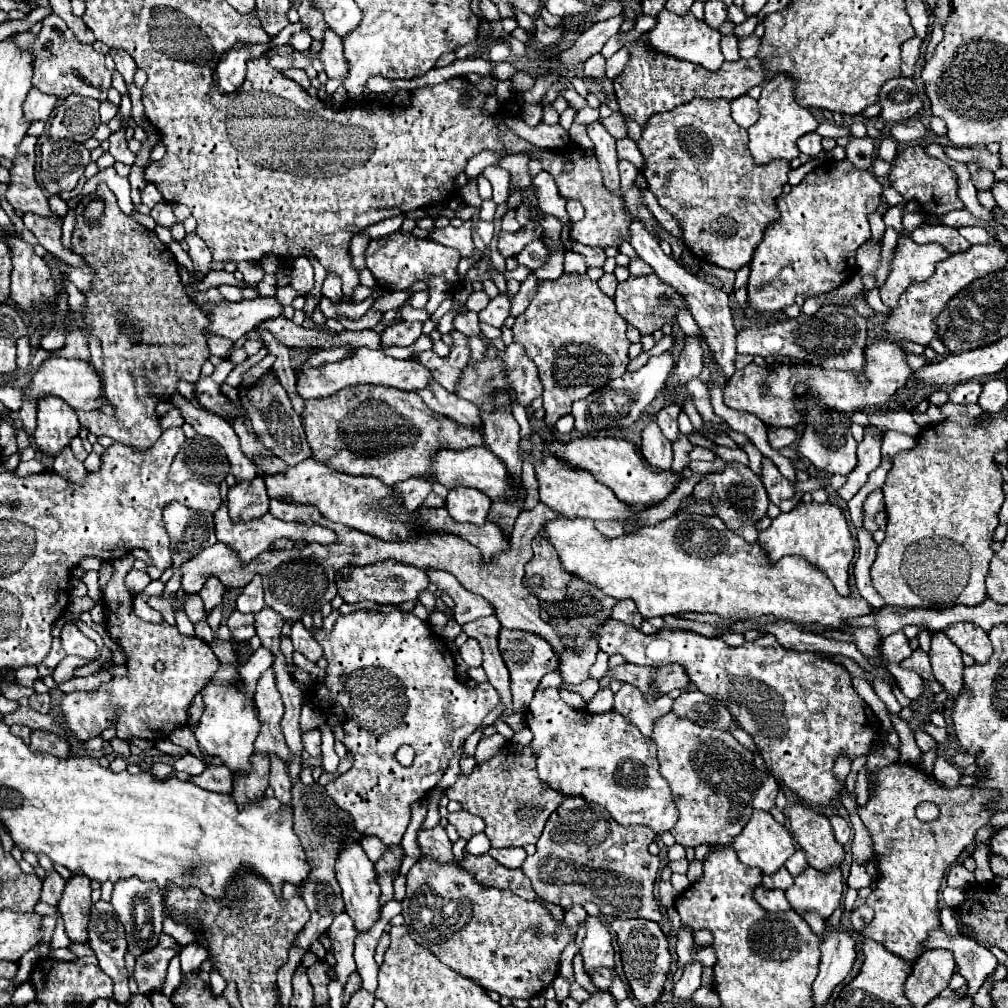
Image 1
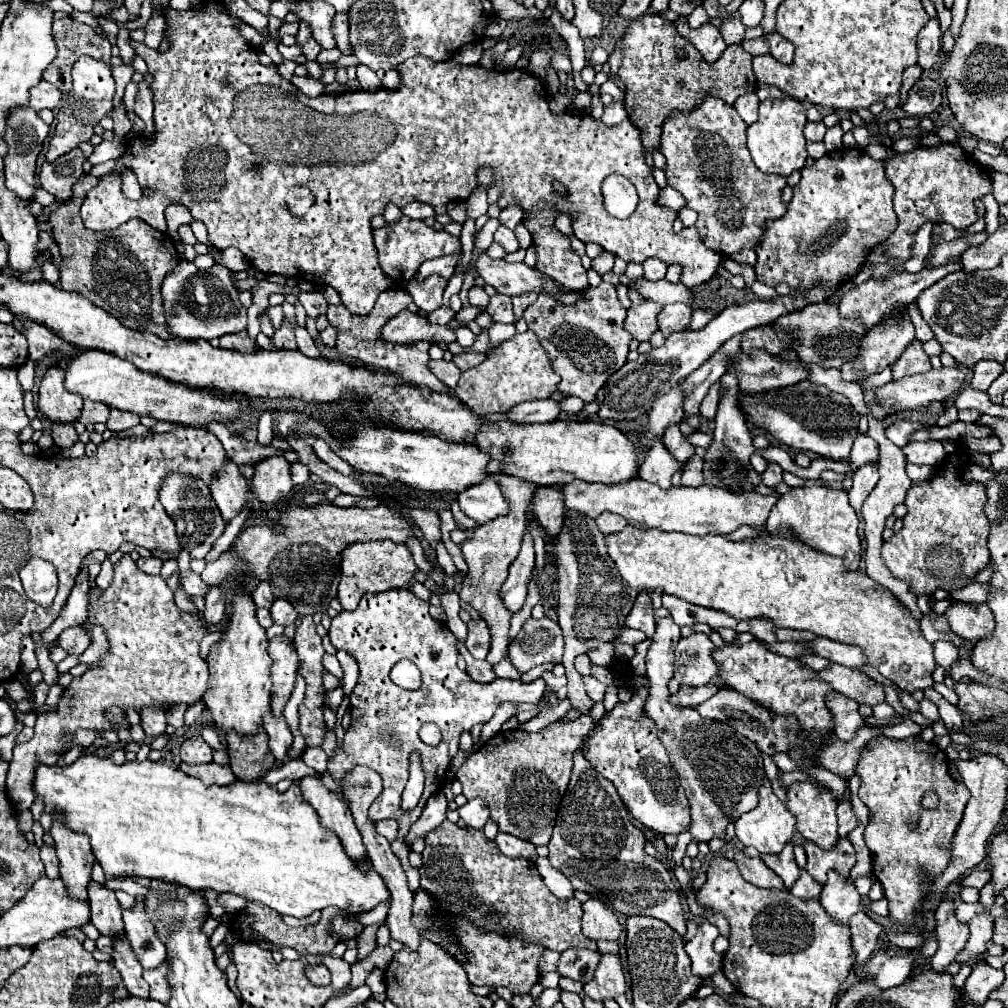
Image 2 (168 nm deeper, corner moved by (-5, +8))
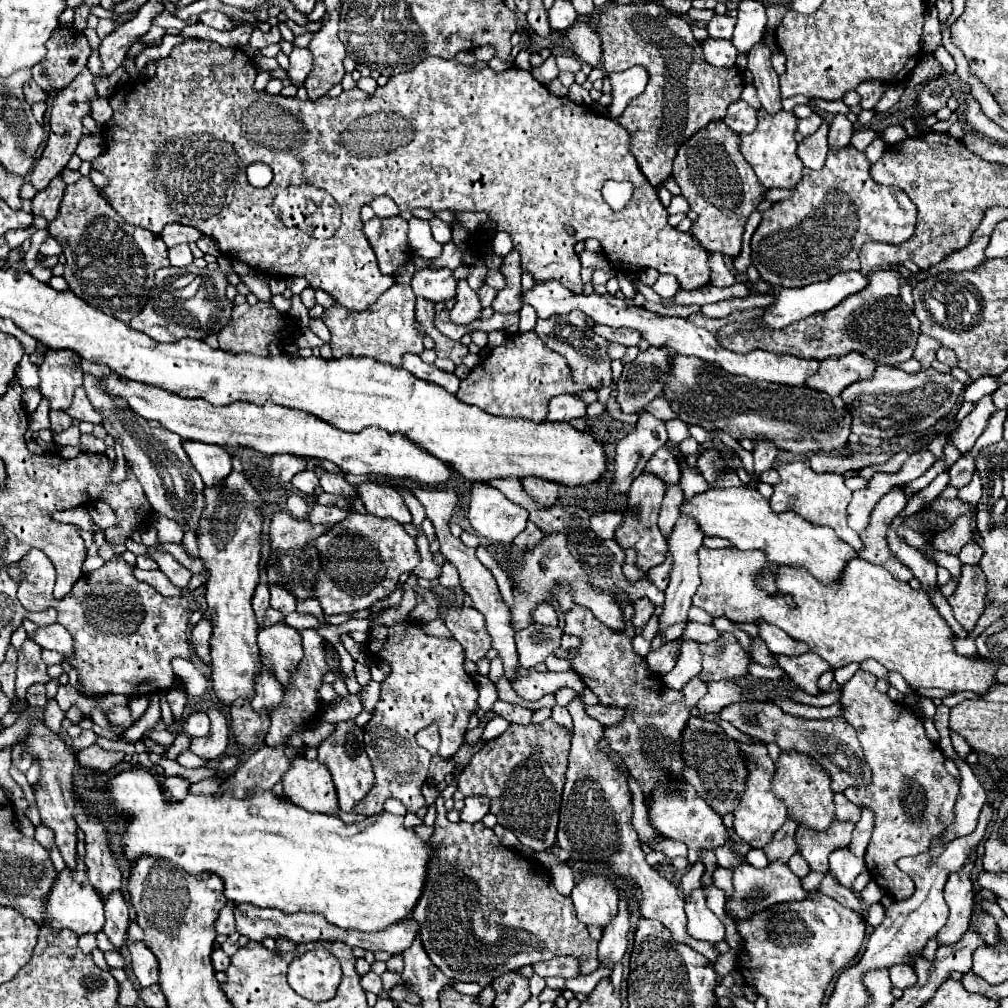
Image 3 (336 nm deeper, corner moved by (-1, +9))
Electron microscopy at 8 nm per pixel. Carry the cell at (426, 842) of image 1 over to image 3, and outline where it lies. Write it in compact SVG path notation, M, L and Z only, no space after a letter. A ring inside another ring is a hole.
M442 797L436 799L436 821L430 839L432 853L426 867L424 891L414 907L414 919L420 925L422 945L432 963L450 979L474 981L482 987L490 985L492 979L506 971L520 969L538 961L548 961L556 955L574 955L582 961L582 975L592 973L598 967L596 941L590 939L584 923L578 923L570 897L556 891L550 871L538 861L526 859L498 843L492 829L484 823L450 823Z

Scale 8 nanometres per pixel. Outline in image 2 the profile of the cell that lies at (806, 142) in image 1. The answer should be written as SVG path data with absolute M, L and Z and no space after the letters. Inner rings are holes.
M806 122L804 126L804 136L806 140L822 140L826 134L826 126L822 122Z

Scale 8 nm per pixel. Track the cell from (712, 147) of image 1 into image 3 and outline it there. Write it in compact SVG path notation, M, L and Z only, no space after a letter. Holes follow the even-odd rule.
M716 119L708 123L704 129L696 131L676 153L674 169L672 169L674 181L680 185L682 195L686 197L692 211L698 213L698 219L692 223L690 233L700 241L700 245L706 251L718 251L722 255L738 255L744 235L744 225L752 211L764 201L766 191L762 189L762 183L758 183L754 171L750 169L750 163L746 163L744 155L740 153L740 135L734 133L722 119Z

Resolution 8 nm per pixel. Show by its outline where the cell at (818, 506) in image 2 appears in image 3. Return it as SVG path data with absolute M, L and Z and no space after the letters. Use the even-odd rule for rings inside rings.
M796 461L796 463L784 463L778 467L780 473L780 483L774 485L774 495L770 497L770 507L774 513L780 513L782 507L790 507L794 513L798 513L800 517L804 517L806 521L814 523L814 525L828 525L836 531L836 535L852 545L856 551L862 549L862 541L858 537L856 531L852 531L848 527L848 503L852 499L852 491L844 485L844 477L836 475L836 473L816 473L810 469L808 461Z

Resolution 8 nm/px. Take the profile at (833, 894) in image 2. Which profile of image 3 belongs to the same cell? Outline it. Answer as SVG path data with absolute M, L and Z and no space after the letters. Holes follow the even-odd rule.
M842 849L842 851L834 851L834 855L830 855L830 875L846 889L852 887L854 879L866 869L864 859L856 857L850 849Z

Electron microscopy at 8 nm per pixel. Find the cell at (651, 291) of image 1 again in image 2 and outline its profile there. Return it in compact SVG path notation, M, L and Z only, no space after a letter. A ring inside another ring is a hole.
M646 300L644 304L632 304L632 308L628 310L628 316L624 320L626 332L630 332L632 338L636 338L638 342L650 340L650 336L658 330L658 326L656 326L658 312L660 312L660 304L656 304L652 300Z

